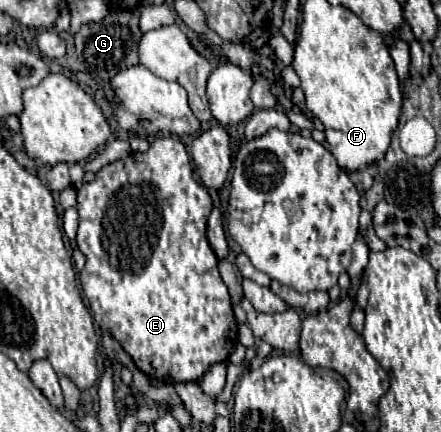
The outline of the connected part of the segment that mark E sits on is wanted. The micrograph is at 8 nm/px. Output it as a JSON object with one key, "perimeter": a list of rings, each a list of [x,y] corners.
{"perimeter":[[[158,136],[150,144],[148,152],[144,152],[144,154],[134,152],[124,160],[106,164],[104,168],[100,168],[96,172],[94,182],[84,182],[80,186],[76,208],[80,212],[80,226],[78,226],[76,242],[78,242],[78,248],[82,250],[82,254],[86,256],[86,266],[80,272],[80,282],[82,282],[84,294],[94,312],[94,320],[100,324],[102,330],[108,330],[112,334],[112,338],[120,342],[120,346],[132,356],[134,364],[150,378],[156,378],[156,380],[168,382],[168,384],[176,384],[176,382],[198,382],[212,364],[224,362],[230,356],[230,352],[234,350],[234,346],[238,344],[238,322],[232,312],[228,290],[218,274],[218,256],[214,254],[214,250],[210,248],[208,238],[206,238],[206,220],[212,210],[212,198],[210,198],[208,190],[200,182],[194,180],[194,170],[192,170],[190,156],[188,156],[184,144],[176,136]]]}

